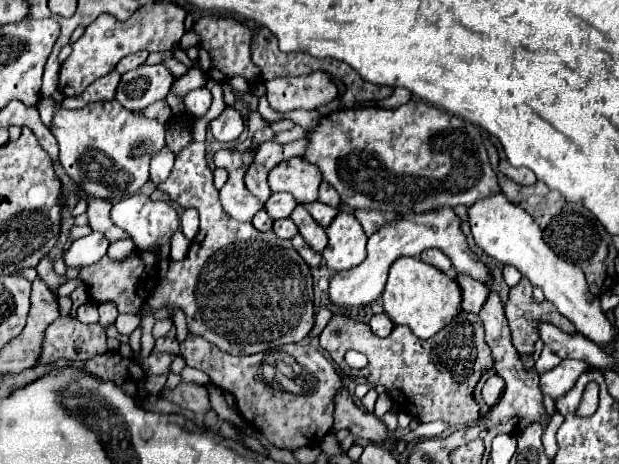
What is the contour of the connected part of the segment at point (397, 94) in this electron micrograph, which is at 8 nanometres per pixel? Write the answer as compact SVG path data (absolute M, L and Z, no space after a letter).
M394 88L394 94L392 96L388 96L388 98L384 98L384 100L378 100L376 104L380 106L380 108L398 108L398 106L402 106L402 104L406 104L408 100L410 100L410 92L408 90L404 90L404 88Z

